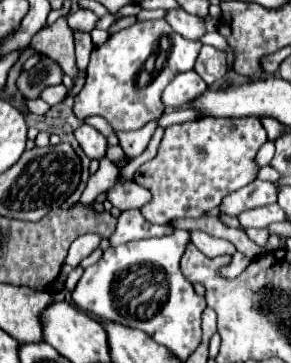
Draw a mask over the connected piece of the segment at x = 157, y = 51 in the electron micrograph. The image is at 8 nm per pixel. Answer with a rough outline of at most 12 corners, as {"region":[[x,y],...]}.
{"region":[[136,21],[94,47],[74,115],[114,131],[164,113],[202,43]]}

